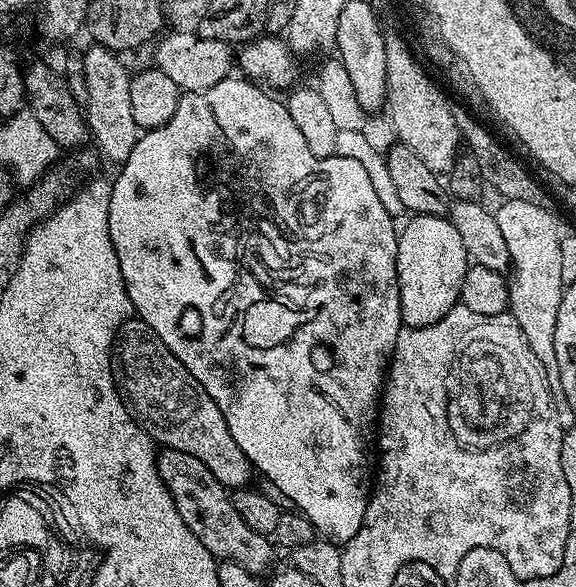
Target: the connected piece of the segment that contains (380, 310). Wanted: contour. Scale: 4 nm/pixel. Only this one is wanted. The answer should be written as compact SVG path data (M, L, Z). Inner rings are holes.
M229 75L222 78L220 82L214 84L214 87L201 93L185 92L178 103L178 111L174 111L174 115L170 115L168 122L162 127L141 132L134 151L130 151L130 159L126 159L119 166L120 174L117 175L116 181L111 182L112 194L108 212L110 239L114 243L114 251L118 255L118 267L122 267L122 279L135 316L139 320L145 321L156 332L158 339L162 339L162 343L166 343L166 347L170 347L170 351L174 351L174 355L183 363L186 371L190 371L190 375L194 375L194 379L198 379L198 383L207 391L210 399L214 399L214 403L218 403L218 411L222 411L222 419L226 419L226 427L230 427L230 435L234 439L234 443L238 443L238 447L242 447L253 470L257 474L264 473L265 479L286 500L293 501L296 504L293 506L299 512L305 513L310 519L310 523L314 523L317 534L323 535L333 543L347 543L350 539L354 539L354 535L358 535L358 531L362 528L362 519L368 510L368 498L374 485L374 434L378 429L378 414L384 392L386 370L389 361L392 360L394 343L402 328L400 284L396 274L398 225L394 218L388 214L386 207L382 207L382 199L378 199L377 193L374 192L374 183L370 183L370 175L366 175L366 167L362 167L362 163L358 163L354 159L335 155L330 157L314 155L314 151L310 151L310 146L306 143L305 136L298 131L297 124L290 117L285 102L281 98L271 97L271 95L276 96L257 82L249 81L240 75Z

